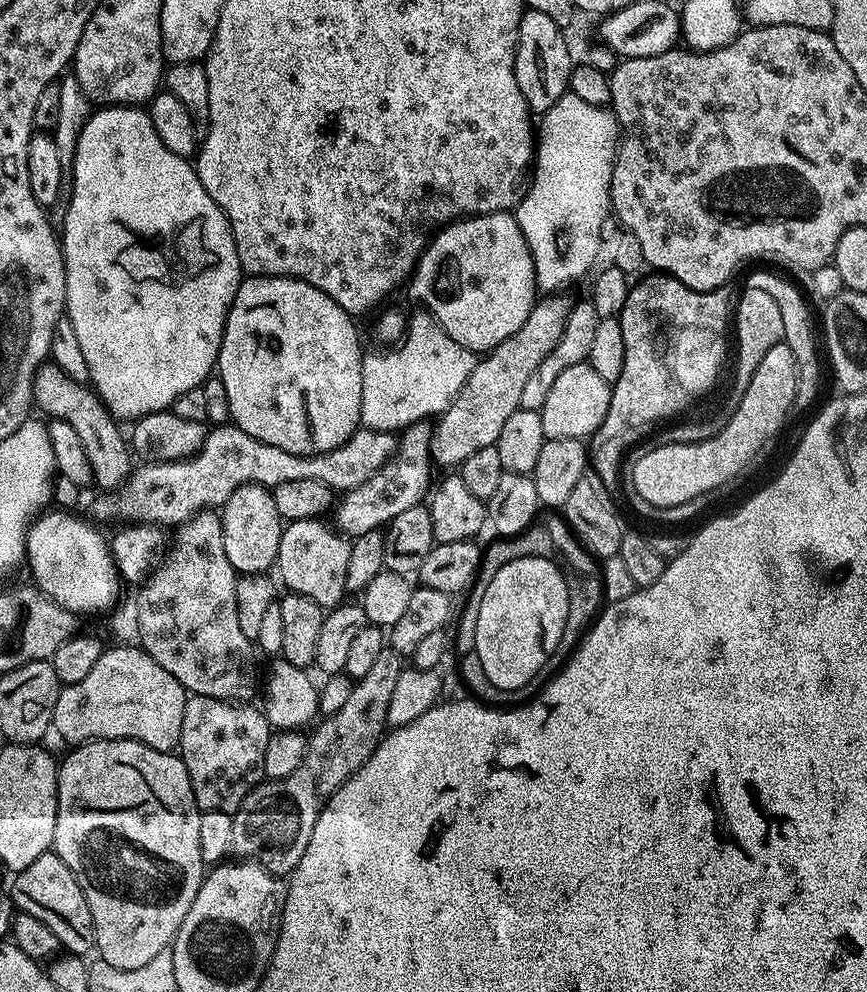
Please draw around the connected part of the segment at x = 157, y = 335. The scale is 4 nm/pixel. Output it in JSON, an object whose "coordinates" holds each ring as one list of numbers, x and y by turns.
{"coordinates":[[104,106,93,111,78,140,70,174,74,178,74,188,64,218,64,232,62,228,66,314,70,322,74,322,74,335,78,337,78,347,86,358,88,380,96,395,117,421,135,422,143,416,171,409,173,402,182,394,186,394,186,390,201,387,204,379,213,375,220,359,228,311,242,279,238,250,226,214,218,206,218,202,214,202,214,198,206,194,206,186,202,186,193,161,174,154,172,150,166,150,166,146,158,138,158,132,154,130,154,122,143,107]]}

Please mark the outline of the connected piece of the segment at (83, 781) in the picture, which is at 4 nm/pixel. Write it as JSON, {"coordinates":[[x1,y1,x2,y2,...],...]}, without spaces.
{"coordinates":[[92,740,88,744,73,747,69,752,72,753,65,760,59,761,56,770,56,821,52,848,56,855,62,858,62,862,70,866,70,870,78,878,78,886,82,886,82,894,86,894,86,902,94,918,95,951,99,959,107,961,120,970,132,971,146,966,163,947,171,945,198,894,200,883,204,881,206,865,202,858,202,850,198,850,198,822,201,811,194,802,190,774,186,774,186,766,180,761,179,755,154,750,137,740]]}

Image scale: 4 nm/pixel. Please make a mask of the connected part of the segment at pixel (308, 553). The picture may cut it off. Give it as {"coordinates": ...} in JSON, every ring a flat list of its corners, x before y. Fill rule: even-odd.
{"coordinates":[[319,519,291,521,280,535,274,568,280,571,280,580,288,592,310,598,310,602,318,602,320,608,331,610,348,592,346,570,350,566,352,545,338,532,320,523,324,522]]}

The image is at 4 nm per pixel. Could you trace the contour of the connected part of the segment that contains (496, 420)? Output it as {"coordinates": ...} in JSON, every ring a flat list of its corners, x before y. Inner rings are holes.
{"coordinates":[[560,294,548,295,552,296,546,297,545,300,544,297,537,299,526,322,522,322,520,329,510,334,506,342,494,346,491,352,477,359,470,378,466,378,462,390,458,390,451,404,444,409,440,418,442,420,439,423,436,422,434,426,434,456,439,463,441,460,444,464,459,466,466,458,470,458,470,454,474,454,474,450,493,447,498,434,502,434,502,425,505,424,506,418,510,418,510,414,514,414,521,407,522,390,526,387,530,374,534,374,534,370,538,370,539,364,542,363,542,358,546,358,546,354,550,354,550,350,558,346,558,338,562,338,562,330,568,321,569,305,564,305,563,298,556,296]]}

